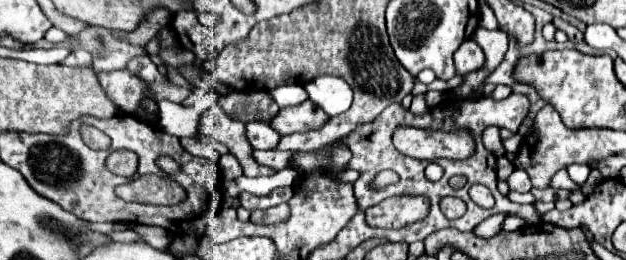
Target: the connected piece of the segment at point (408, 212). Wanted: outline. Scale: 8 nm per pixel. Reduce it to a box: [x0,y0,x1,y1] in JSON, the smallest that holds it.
[367,196,429,228]

